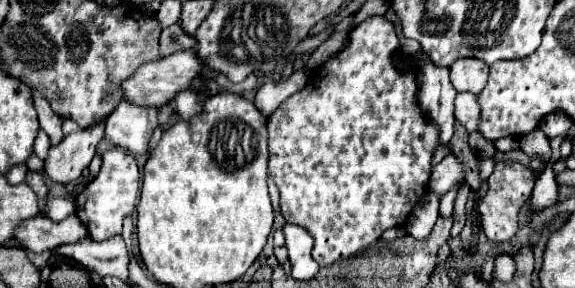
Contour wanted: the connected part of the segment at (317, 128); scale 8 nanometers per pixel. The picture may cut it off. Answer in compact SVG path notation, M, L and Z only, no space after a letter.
M370 16L364 22L356 24L348 36L348 44L334 54L332 58L328 58L318 70L314 70L306 82L306 86L292 94L290 98L286 98L276 110L274 114L268 118L268 146L270 146L270 166L268 166L268 174L274 180L274 184L280 190L280 210L282 216L286 220L286 224L294 224L300 226L304 230L308 230L308 234L312 234L314 238L314 248L312 248L312 258L320 264L320 266L332 266L338 260L350 258L354 254L358 254L360 250L368 248L370 244L374 244L380 234L388 228L396 228L396 226L404 226L408 214L412 214L414 206L420 202L420 198L426 194L428 190L428 180L430 180L430 172L432 172L432 156L434 150L438 148L438 136L440 136L440 128L436 126L436 122L428 120L424 116L424 112L420 110L420 104L416 102L416 94L418 94L418 84L416 84L416 74L398 68L396 64L396 52L398 52L398 36L396 36L396 28L394 22L390 22L384 16Z

